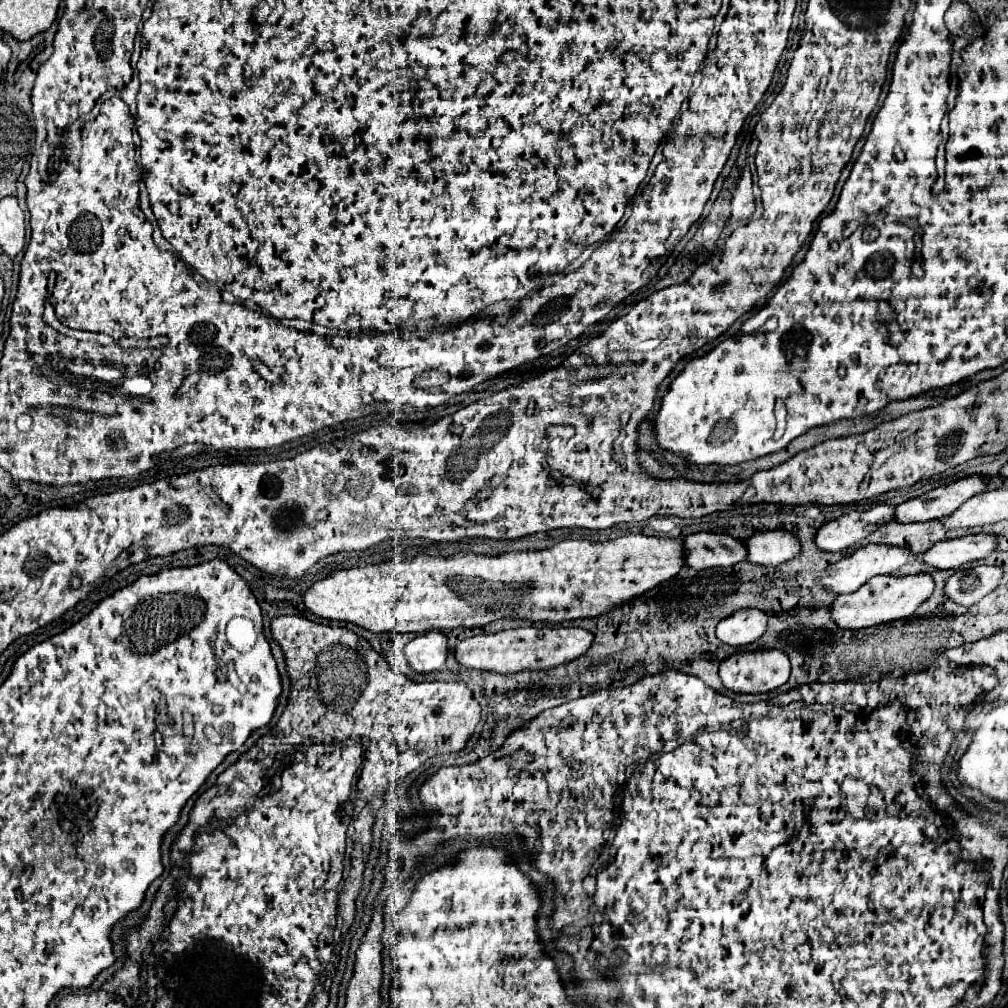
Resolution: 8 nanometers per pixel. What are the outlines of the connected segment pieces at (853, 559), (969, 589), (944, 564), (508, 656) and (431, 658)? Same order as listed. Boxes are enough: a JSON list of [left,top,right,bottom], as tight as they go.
[[822,544,914,594],[946,566,1002,606],[924,532,998,568],[454,626,594,674],[404,632,448,672]]

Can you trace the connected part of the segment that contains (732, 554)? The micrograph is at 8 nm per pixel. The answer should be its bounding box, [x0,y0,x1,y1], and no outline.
[684,532,748,570]

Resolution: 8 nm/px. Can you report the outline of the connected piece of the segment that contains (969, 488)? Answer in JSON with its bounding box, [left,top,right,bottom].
[896,474,988,522]

